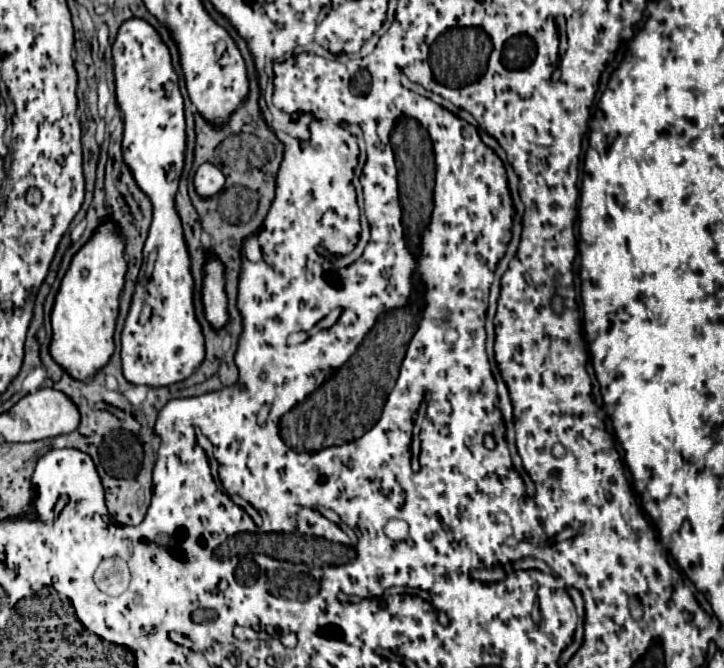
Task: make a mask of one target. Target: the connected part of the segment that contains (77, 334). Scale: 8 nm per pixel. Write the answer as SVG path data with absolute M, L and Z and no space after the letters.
M104 223L74 255L52 309L54 337L50 343L50 353L54 361L70 369L70 373L74 373L78 379L94 375L98 369L102 369L102 365L106 365L114 352L112 335L118 317L118 295L124 285L124 275L126 259L122 237L118 237L118 229L110 229L110 223Z

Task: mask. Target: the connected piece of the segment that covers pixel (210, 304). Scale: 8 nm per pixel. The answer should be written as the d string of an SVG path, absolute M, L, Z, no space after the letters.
M210 257L204 267L202 299L204 299L206 319L212 323L212 327L216 329L224 327L228 321L226 293L224 293L224 265L216 257Z

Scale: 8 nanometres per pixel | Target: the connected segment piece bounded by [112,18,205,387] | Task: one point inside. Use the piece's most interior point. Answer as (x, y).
(168, 347)

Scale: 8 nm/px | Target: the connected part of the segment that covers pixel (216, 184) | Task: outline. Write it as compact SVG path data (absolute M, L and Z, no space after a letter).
M200 165L194 175L194 187L200 197L212 197L220 193L224 185L222 171L216 165Z

